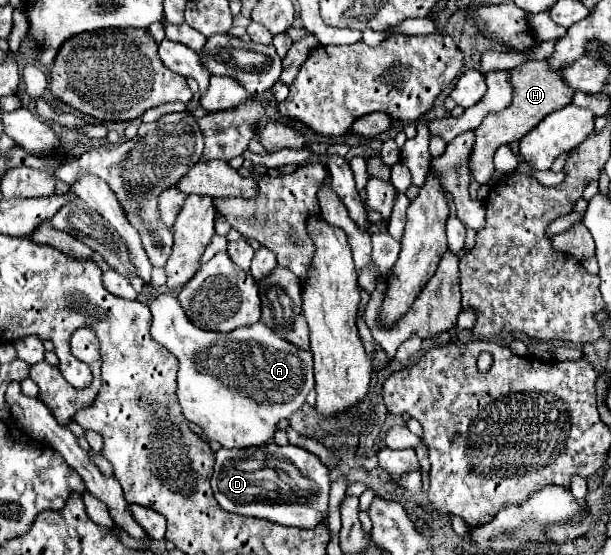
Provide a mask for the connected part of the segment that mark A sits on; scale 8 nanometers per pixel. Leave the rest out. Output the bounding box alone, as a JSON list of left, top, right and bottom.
[148,295,314,449]

